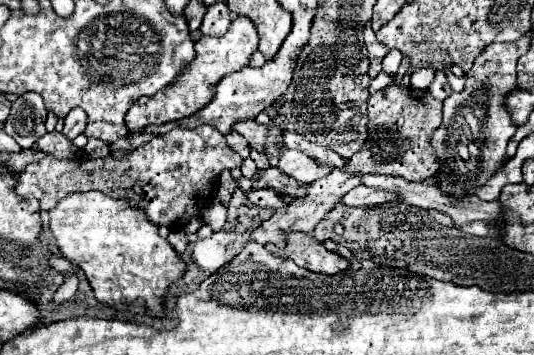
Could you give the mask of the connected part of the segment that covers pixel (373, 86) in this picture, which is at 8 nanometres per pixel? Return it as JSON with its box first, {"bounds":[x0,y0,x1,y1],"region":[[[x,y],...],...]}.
{"bounds":[368,71,393,94],"region":[[[381,71],[376,78],[371,80],[368,91],[370,94],[373,94],[374,92],[388,86],[391,84],[391,82],[393,82],[393,77],[391,77],[389,74],[386,74],[386,72]]]}

